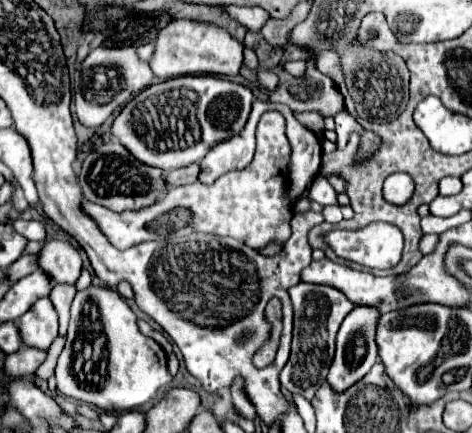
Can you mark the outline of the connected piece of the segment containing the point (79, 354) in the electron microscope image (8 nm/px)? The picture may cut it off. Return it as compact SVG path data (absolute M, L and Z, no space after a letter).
M91 284L85 290L79 290L73 298L67 344L57 360L55 374L57 374L59 392L63 392L65 396L71 396L71 398L89 402L103 412L137 408L137 406L149 402L159 392L159 388L163 388L171 382L171 374L167 372L165 350L155 340L151 340L149 336L139 332L137 316L113 288L95 286L95 284Z

